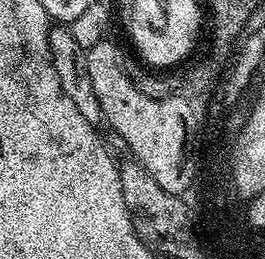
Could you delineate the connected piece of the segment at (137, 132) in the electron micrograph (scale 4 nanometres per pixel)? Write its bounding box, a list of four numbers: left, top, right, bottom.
[86,39,188,194]

